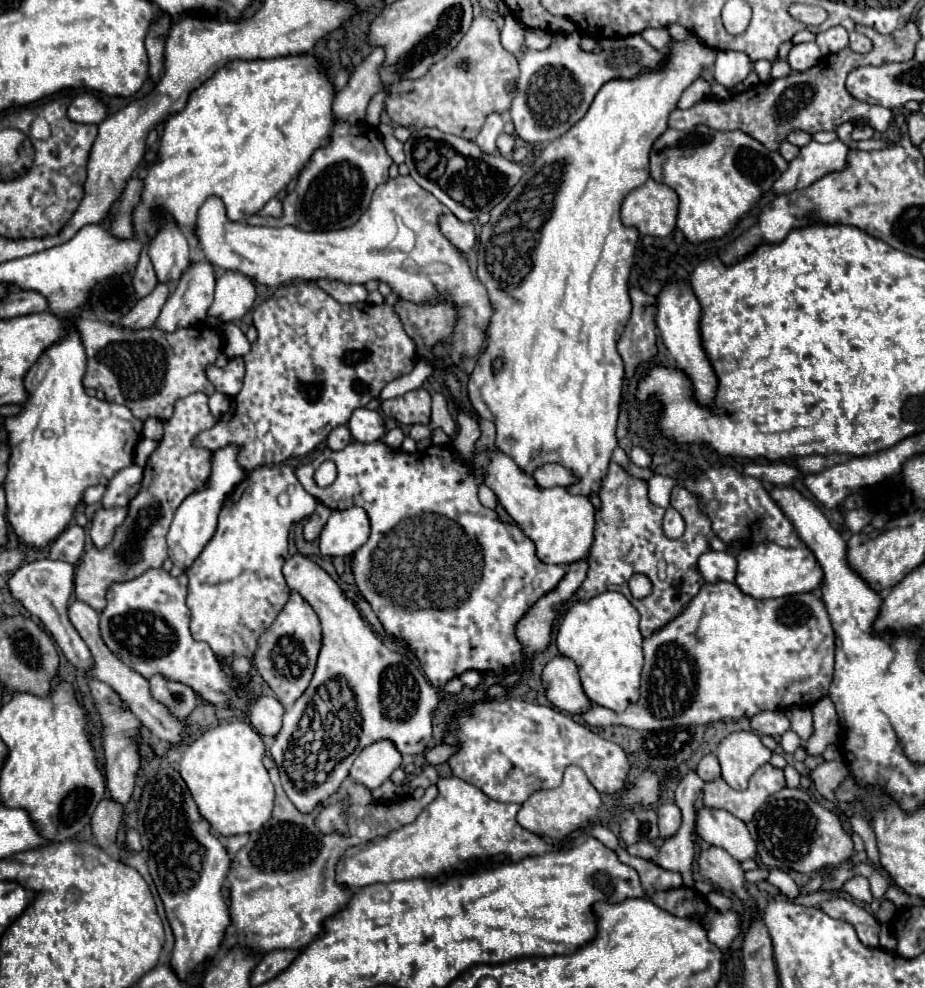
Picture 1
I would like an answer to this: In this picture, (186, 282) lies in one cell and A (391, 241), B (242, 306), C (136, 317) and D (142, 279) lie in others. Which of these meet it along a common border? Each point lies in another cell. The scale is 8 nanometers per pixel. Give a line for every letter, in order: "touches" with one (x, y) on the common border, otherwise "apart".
A: touches (210, 263)
B: touches (213, 296)
C: touches (161, 308)
D: apart

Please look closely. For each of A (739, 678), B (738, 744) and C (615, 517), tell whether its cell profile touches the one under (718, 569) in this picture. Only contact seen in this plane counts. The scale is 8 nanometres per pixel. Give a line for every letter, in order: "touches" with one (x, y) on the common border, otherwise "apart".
A: touches (719, 581)
B: apart
C: touches (697, 566)

